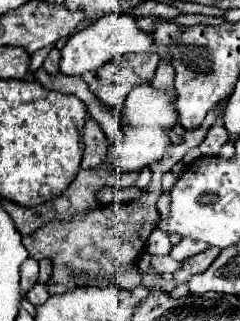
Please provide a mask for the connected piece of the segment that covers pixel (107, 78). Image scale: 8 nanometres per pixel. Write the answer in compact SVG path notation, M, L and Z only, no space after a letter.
M156 48L146 54L130 54L118 56L106 62L102 68L94 72L86 72L82 78L90 86L90 90L108 106L120 110L124 106L126 94L134 88L134 84L142 80L150 80L160 62Z

